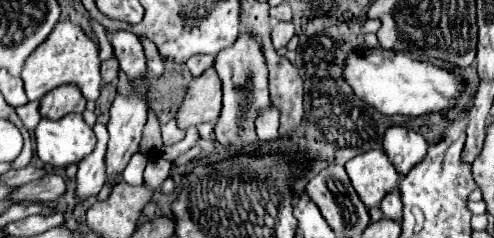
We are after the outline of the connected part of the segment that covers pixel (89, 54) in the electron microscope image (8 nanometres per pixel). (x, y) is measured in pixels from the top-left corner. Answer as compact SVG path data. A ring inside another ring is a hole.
M62 20L56 24L52 36L48 36L48 40L40 44L40 48L36 48L36 52L32 52L32 56L26 60L22 80L28 100L40 100L44 94L62 84L76 84L86 100L96 100L100 96L102 82L98 48L78 26Z

